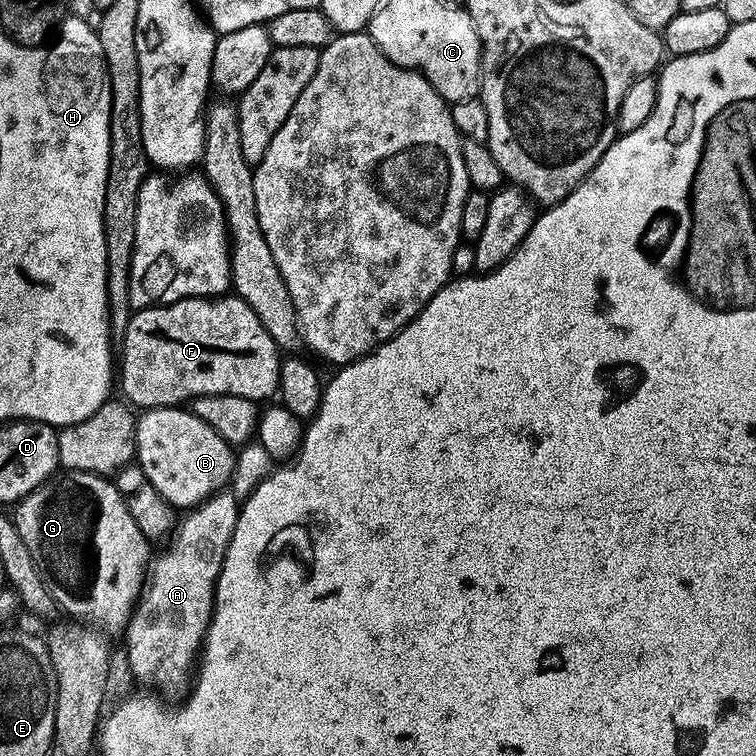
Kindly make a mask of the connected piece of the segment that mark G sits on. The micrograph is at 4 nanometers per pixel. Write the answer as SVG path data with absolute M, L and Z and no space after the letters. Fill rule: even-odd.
M65 471L60 475L39 484L15 505L14 521L18 534L22 536L49 594L63 611L65 608L72 615L69 617L100 630L123 629L146 584L146 573L150 568L150 541L144 537L142 530L138 530L138 522L130 518L130 510L126 510L126 502L111 479L92 472Z

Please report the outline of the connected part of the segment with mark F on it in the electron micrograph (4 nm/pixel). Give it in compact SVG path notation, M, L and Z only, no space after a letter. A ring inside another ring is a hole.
M235 294L189 298L133 311L122 343L124 357L118 360L118 388L124 391L123 399L140 410L180 406L195 397L210 394L234 394L263 402L267 396L275 397L280 386L281 349L277 348L262 322L258 322L258 314Z

